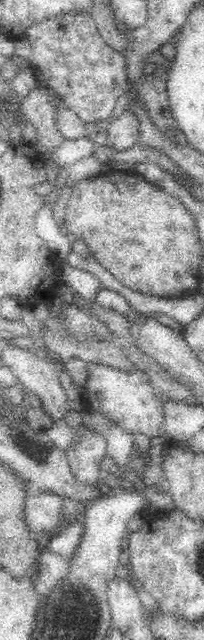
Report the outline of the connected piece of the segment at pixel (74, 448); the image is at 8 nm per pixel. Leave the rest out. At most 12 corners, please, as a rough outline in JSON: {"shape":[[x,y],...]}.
{"shape":[[80,422],[82,432],[65,450],[73,475],[99,477],[107,438]]}

